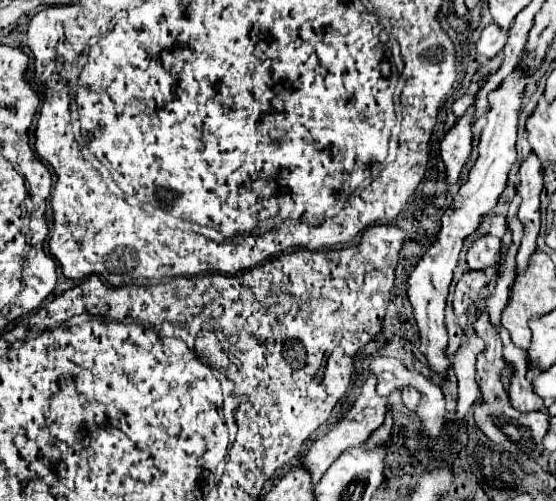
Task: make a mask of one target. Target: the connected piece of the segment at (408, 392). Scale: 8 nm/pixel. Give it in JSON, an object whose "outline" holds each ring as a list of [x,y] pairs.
{"outline":[[[406,387],[406,389],[402,389],[402,399],[404,399],[404,405],[414,411],[416,405],[418,405],[418,401],[420,401],[420,395],[412,387]]]}

